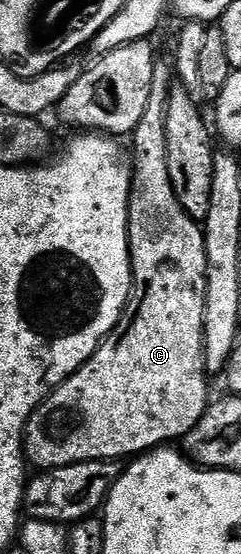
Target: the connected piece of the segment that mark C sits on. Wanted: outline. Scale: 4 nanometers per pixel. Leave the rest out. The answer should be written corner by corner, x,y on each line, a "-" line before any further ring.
161,61
153,64
153,84
151,85
151,97
147,101
147,109
143,109
143,117
139,117
139,125
133,131
131,142
131,174
133,180
129,186
129,258
133,260
133,287
129,291
129,303
125,306
125,312
117,322
116,329
98,345
97,352
92,355
85,364
73,375
64,379
58,387
49,392
49,396
35,410
33,416
25,422
25,434
23,436
23,450
25,458
30,464
33,463
37,469
52,469
55,467
66,467
76,463
87,461
99,461
108,459
110,461
124,460
124,455
137,457
142,453
148,453
162,445
169,445
172,439
184,440
191,429
205,415
209,408
211,396
209,396
210,376
205,369
205,274
207,273
207,257
205,256
205,232
202,224
192,219
179,205
175,197
175,189
171,189
171,173
167,173
167,133
165,132
165,110
171,90
171,67

